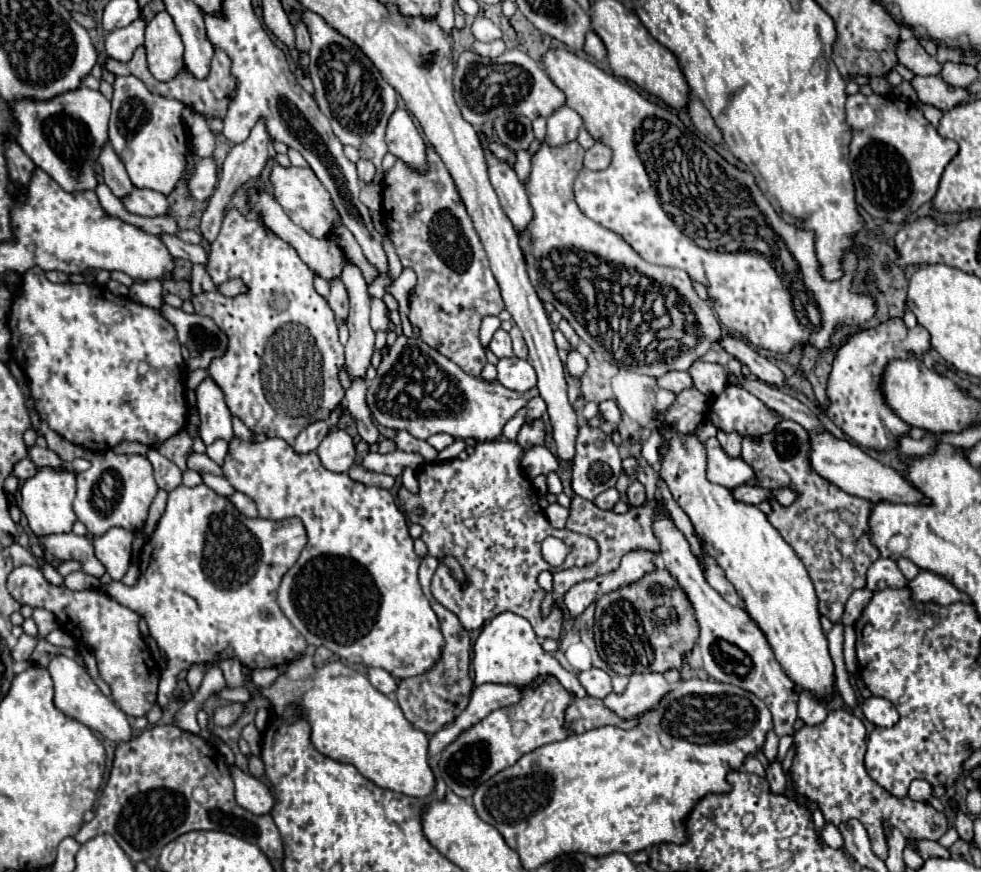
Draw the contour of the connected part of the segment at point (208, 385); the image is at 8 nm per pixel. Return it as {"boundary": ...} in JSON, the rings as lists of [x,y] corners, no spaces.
{"boundary":[[[206,376],[196,388],[196,400],[198,400],[200,418],[202,418],[200,436],[204,444],[208,446],[218,438],[230,442],[234,436],[232,420],[230,420],[232,414],[224,402],[224,392],[210,376]]]}

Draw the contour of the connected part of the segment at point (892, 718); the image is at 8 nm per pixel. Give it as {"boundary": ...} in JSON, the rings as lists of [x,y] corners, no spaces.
{"boundary":[[[872,696],[872,698],[864,700],[862,710],[864,710],[864,716],[876,726],[890,728],[890,726],[894,726],[898,722],[898,710],[894,708],[894,704],[890,700]]]}

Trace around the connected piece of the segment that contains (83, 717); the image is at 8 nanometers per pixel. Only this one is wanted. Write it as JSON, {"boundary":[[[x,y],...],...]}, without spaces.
{"boundary":[[[66,656],[52,658],[48,672],[54,680],[54,704],[62,714],[82,722],[94,732],[100,732],[108,740],[128,742],[132,738],[132,728],[126,714],[108,696],[102,694],[102,690],[94,684],[90,674],[74,658],[66,658]]]}

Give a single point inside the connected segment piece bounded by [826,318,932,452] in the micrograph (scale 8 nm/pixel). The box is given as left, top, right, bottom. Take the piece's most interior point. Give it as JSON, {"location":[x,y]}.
{"location":[857,406]}

